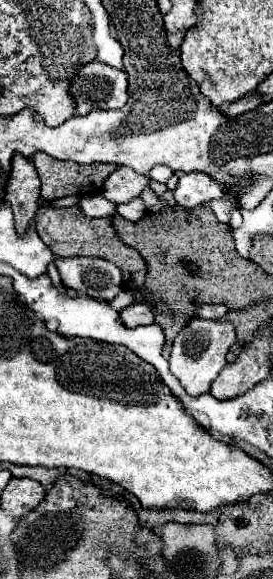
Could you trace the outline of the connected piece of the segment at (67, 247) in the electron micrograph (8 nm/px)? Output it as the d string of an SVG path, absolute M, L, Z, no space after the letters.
M41 205L37 215L35 215L35 229L37 229L39 237L43 239L43 243L53 251L55 257L85 257L85 255L89 257L91 255L91 257L101 257L101 259L107 259L107 261L115 263L123 273L125 289L133 291L135 301L145 303L145 305L155 303L159 311L165 311L167 315L173 317L173 313L169 309L165 309L165 305L159 299L155 299L147 293L147 287L145 287L145 275L147 275L145 261L133 247L119 241L119 235L113 227L111 217L85 219L85 215L81 215L81 211L77 207L55 209L55 207L49 207L49 205Z

